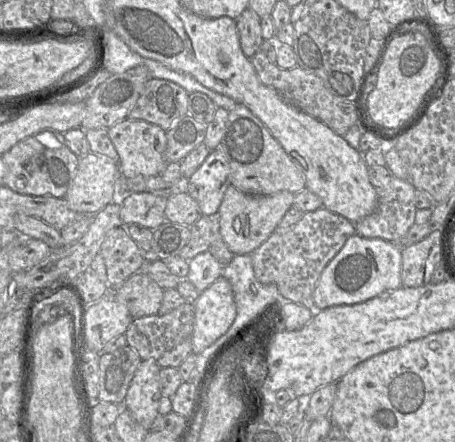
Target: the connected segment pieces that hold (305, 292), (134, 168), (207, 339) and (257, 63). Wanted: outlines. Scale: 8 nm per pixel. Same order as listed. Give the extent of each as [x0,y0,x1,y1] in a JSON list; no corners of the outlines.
[[251,207,356,315],[108,118,167,178],[192,276,236,354],[250,49,356,137]]

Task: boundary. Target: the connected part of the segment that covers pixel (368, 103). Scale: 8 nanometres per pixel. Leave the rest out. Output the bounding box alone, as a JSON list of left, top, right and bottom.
[363,34,439,132]

